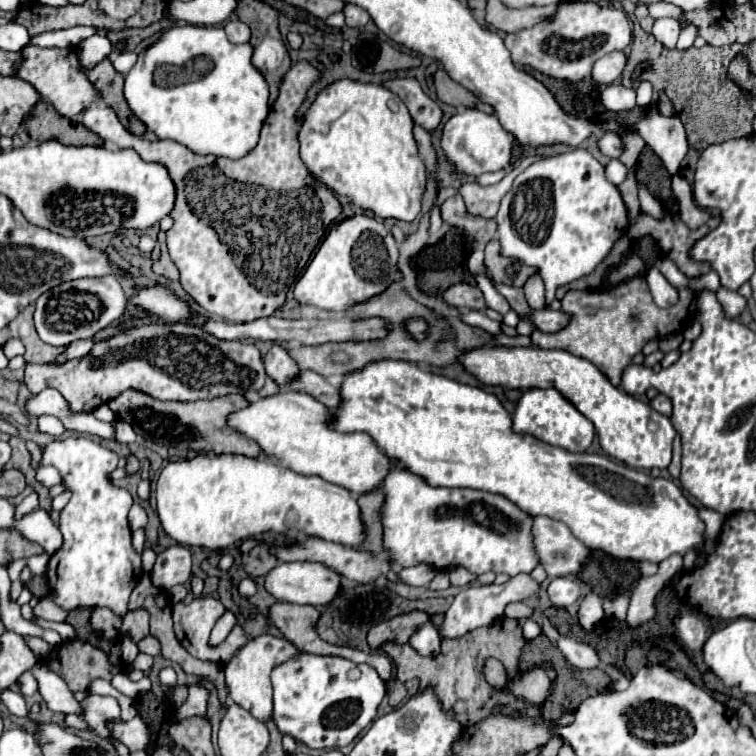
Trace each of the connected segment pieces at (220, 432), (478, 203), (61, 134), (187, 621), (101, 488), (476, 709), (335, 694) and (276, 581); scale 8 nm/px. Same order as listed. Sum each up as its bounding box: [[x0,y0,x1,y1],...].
[[107,389,261,457],[459,155,541,217],[23,103,103,145],[173,597,247,665],[43,437,141,615],[381,617,523,727],[271,653,385,749],[265,561,341,607]]

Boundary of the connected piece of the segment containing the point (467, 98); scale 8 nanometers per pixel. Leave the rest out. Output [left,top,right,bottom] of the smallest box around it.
[435,69,477,107]

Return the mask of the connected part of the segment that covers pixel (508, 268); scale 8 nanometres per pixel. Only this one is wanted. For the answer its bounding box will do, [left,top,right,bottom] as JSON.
[485,239,535,285]

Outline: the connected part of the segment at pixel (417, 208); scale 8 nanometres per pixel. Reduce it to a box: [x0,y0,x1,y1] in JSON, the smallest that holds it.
[299,79,427,221]

